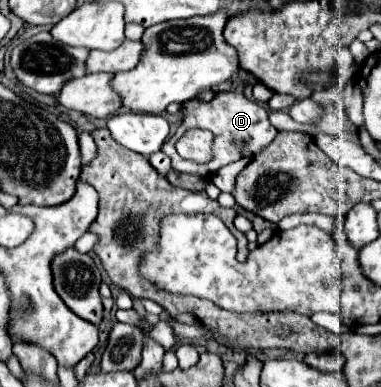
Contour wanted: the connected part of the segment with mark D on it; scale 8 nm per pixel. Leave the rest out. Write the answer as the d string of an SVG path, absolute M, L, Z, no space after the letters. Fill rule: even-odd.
M240 89L234 91L220 91L216 93L216 97L210 103L202 103L202 101L186 101L186 105L182 105L182 113L184 113L184 121L178 127L178 131L166 141L166 145L162 145L162 151L172 159L172 169L191 175L198 175L202 178L208 177L216 173L222 165L238 161L242 157L251 158L258 151L262 151L262 147L268 147L272 143L272 139L276 137L276 129L270 125L268 121L268 113L262 105L258 105L256 101L248 101ZM190 127L198 127L198 129L208 129L214 133L214 143L212 143L212 161L205 164L192 163L182 159L174 145L178 141L178 137L190 129ZM242 142L242 148L238 147L238 143Z

